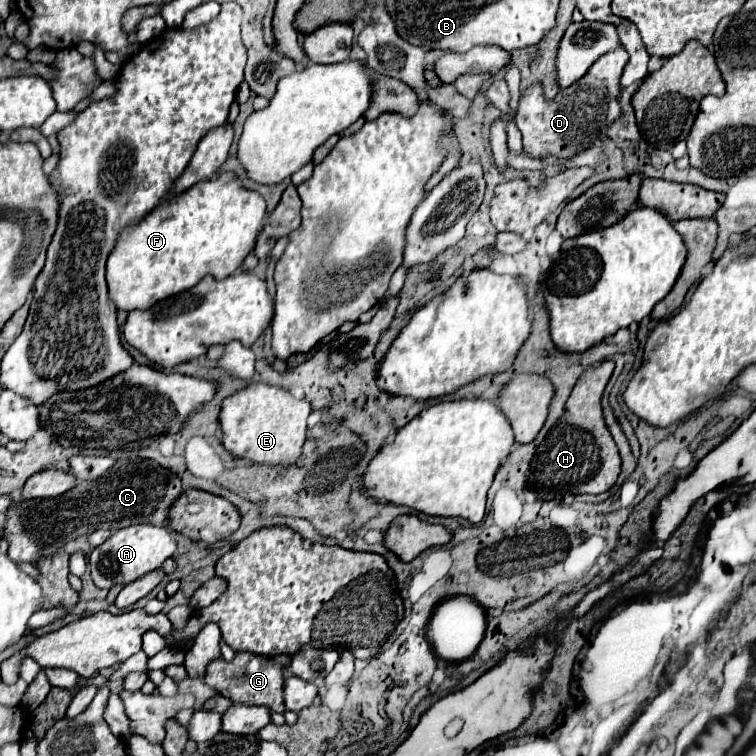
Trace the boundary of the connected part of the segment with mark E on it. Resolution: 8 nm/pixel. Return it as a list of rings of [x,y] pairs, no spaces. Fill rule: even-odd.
[[[252,383],[236,395],[228,397],[218,415],[222,429],[222,445],[232,457],[248,459],[256,465],[294,465],[302,455],[306,441],[306,419],[310,415],[310,403],[296,399],[290,391],[268,385]]]

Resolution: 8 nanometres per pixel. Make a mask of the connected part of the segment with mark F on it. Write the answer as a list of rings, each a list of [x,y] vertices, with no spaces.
[[[222,173],[222,175],[216,175],[212,179],[206,179],[206,181],[198,181],[196,185],[192,185],[190,189],[186,189],[184,193],[176,195],[176,197],[170,197],[166,201],[162,201],[160,205],[156,205],[146,217],[142,217],[142,221],[138,225],[130,225],[130,229],[126,229],[126,233],[120,233],[118,235],[118,241],[108,257],[108,263],[106,263],[106,281],[108,281],[108,287],[110,287],[110,299],[114,301],[116,309],[120,311],[134,311],[134,309],[140,309],[140,311],[146,311],[150,309],[154,303],[166,299],[166,297],[172,297],[172,295],[178,295],[180,291],[188,291],[190,287],[194,287],[204,275],[212,275],[214,279],[224,279],[228,275],[232,275],[244,261],[244,257],[254,249],[256,245],[256,237],[258,237],[258,231],[262,227],[262,221],[264,221],[264,215],[266,215],[266,201],[256,193],[256,191],[248,191],[244,187],[240,187],[240,181],[236,179],[234,173]]]

